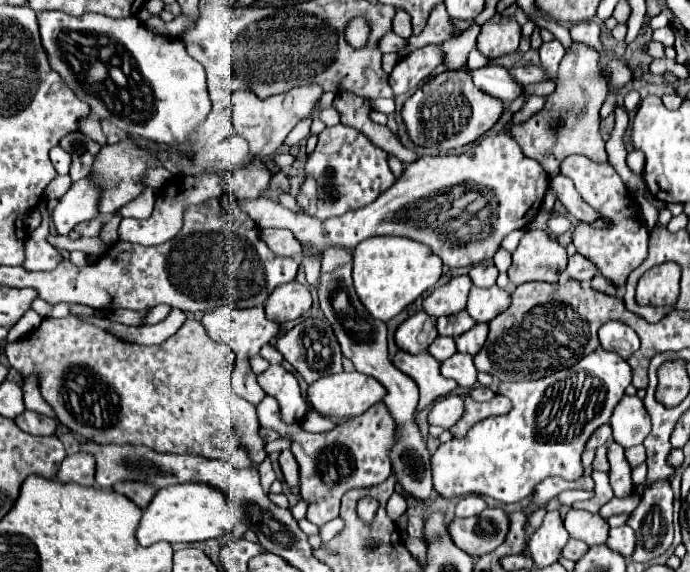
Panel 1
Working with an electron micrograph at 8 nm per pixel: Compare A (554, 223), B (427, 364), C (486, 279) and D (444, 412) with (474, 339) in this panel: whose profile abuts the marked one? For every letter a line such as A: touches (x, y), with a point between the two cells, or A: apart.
A: apart
B: apart
C: apart
D: apart

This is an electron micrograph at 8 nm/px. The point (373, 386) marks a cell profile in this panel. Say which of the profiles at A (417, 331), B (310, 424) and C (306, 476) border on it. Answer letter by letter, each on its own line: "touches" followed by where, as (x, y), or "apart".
A: apart
B: touches (323, 415)
C: touches (360, 414)

